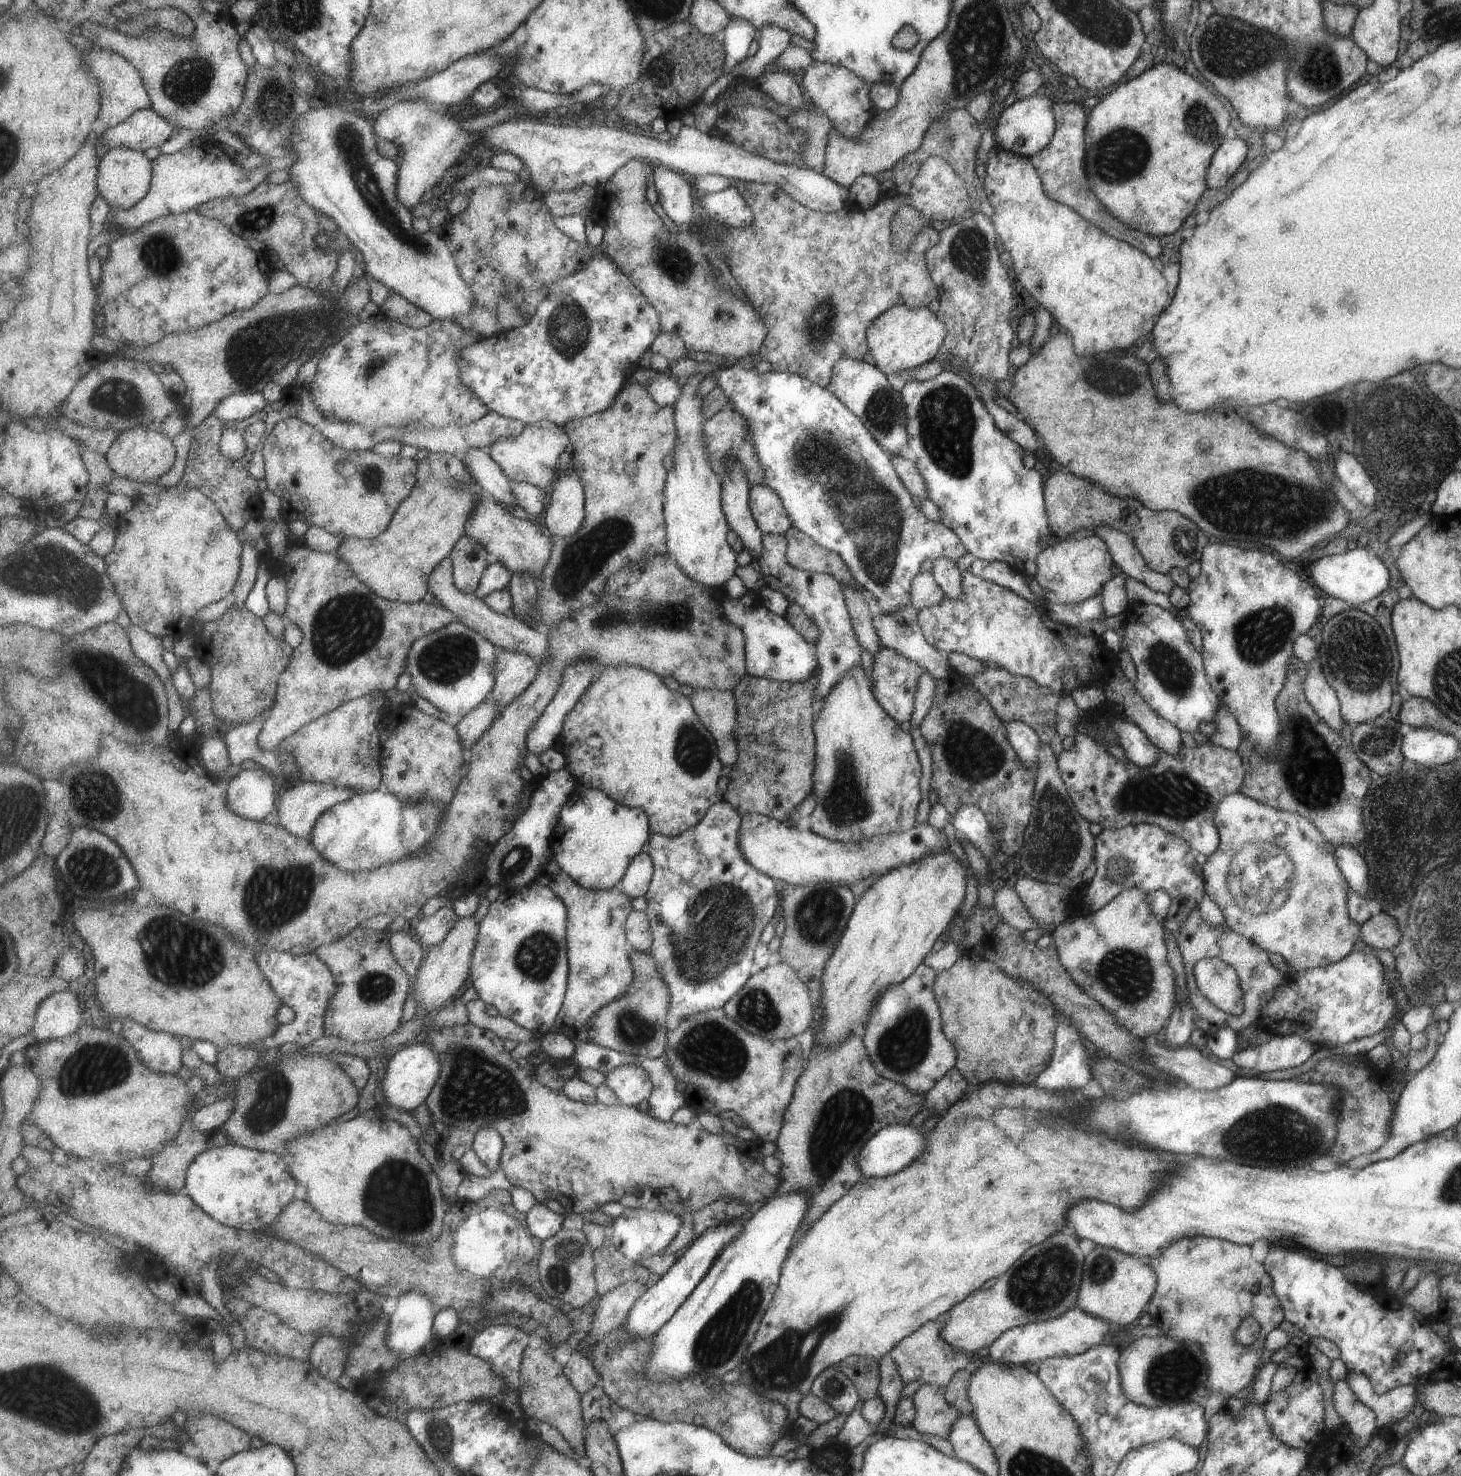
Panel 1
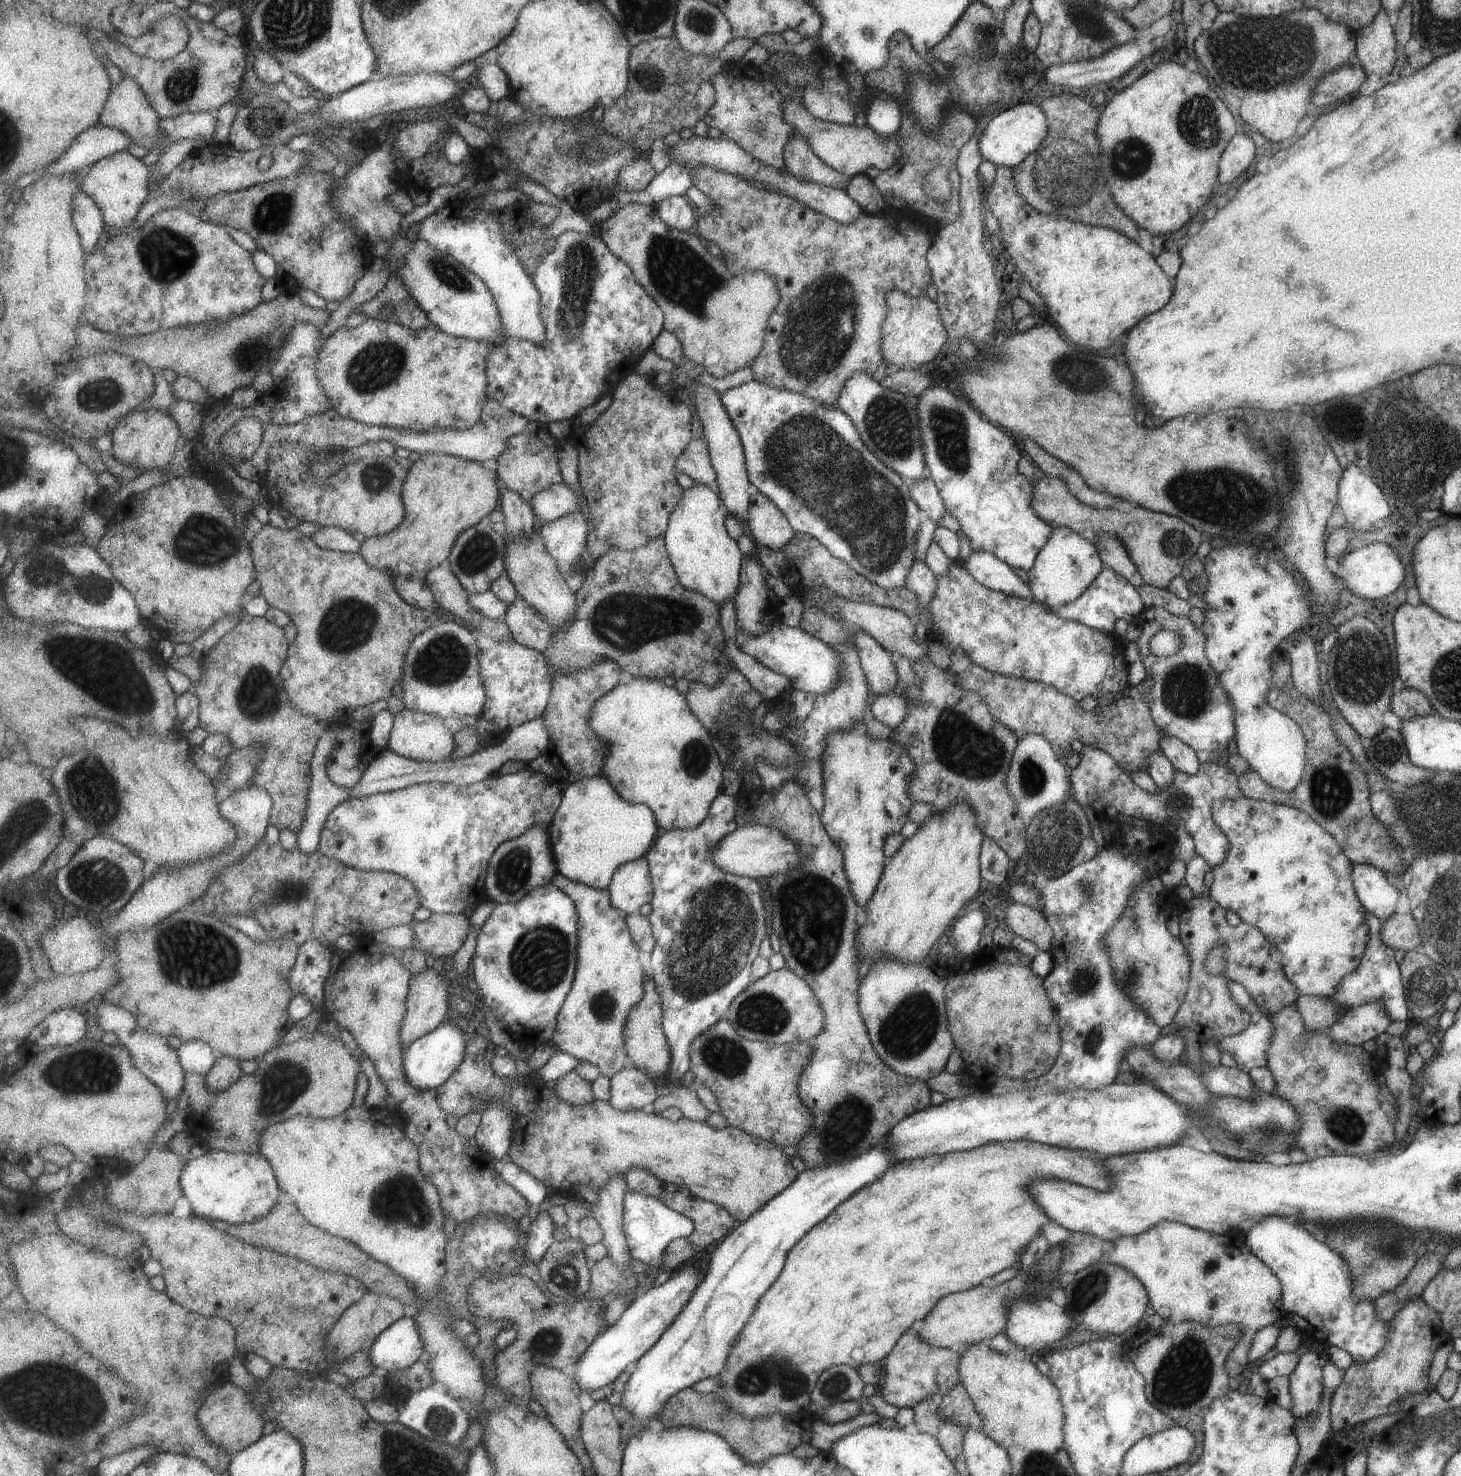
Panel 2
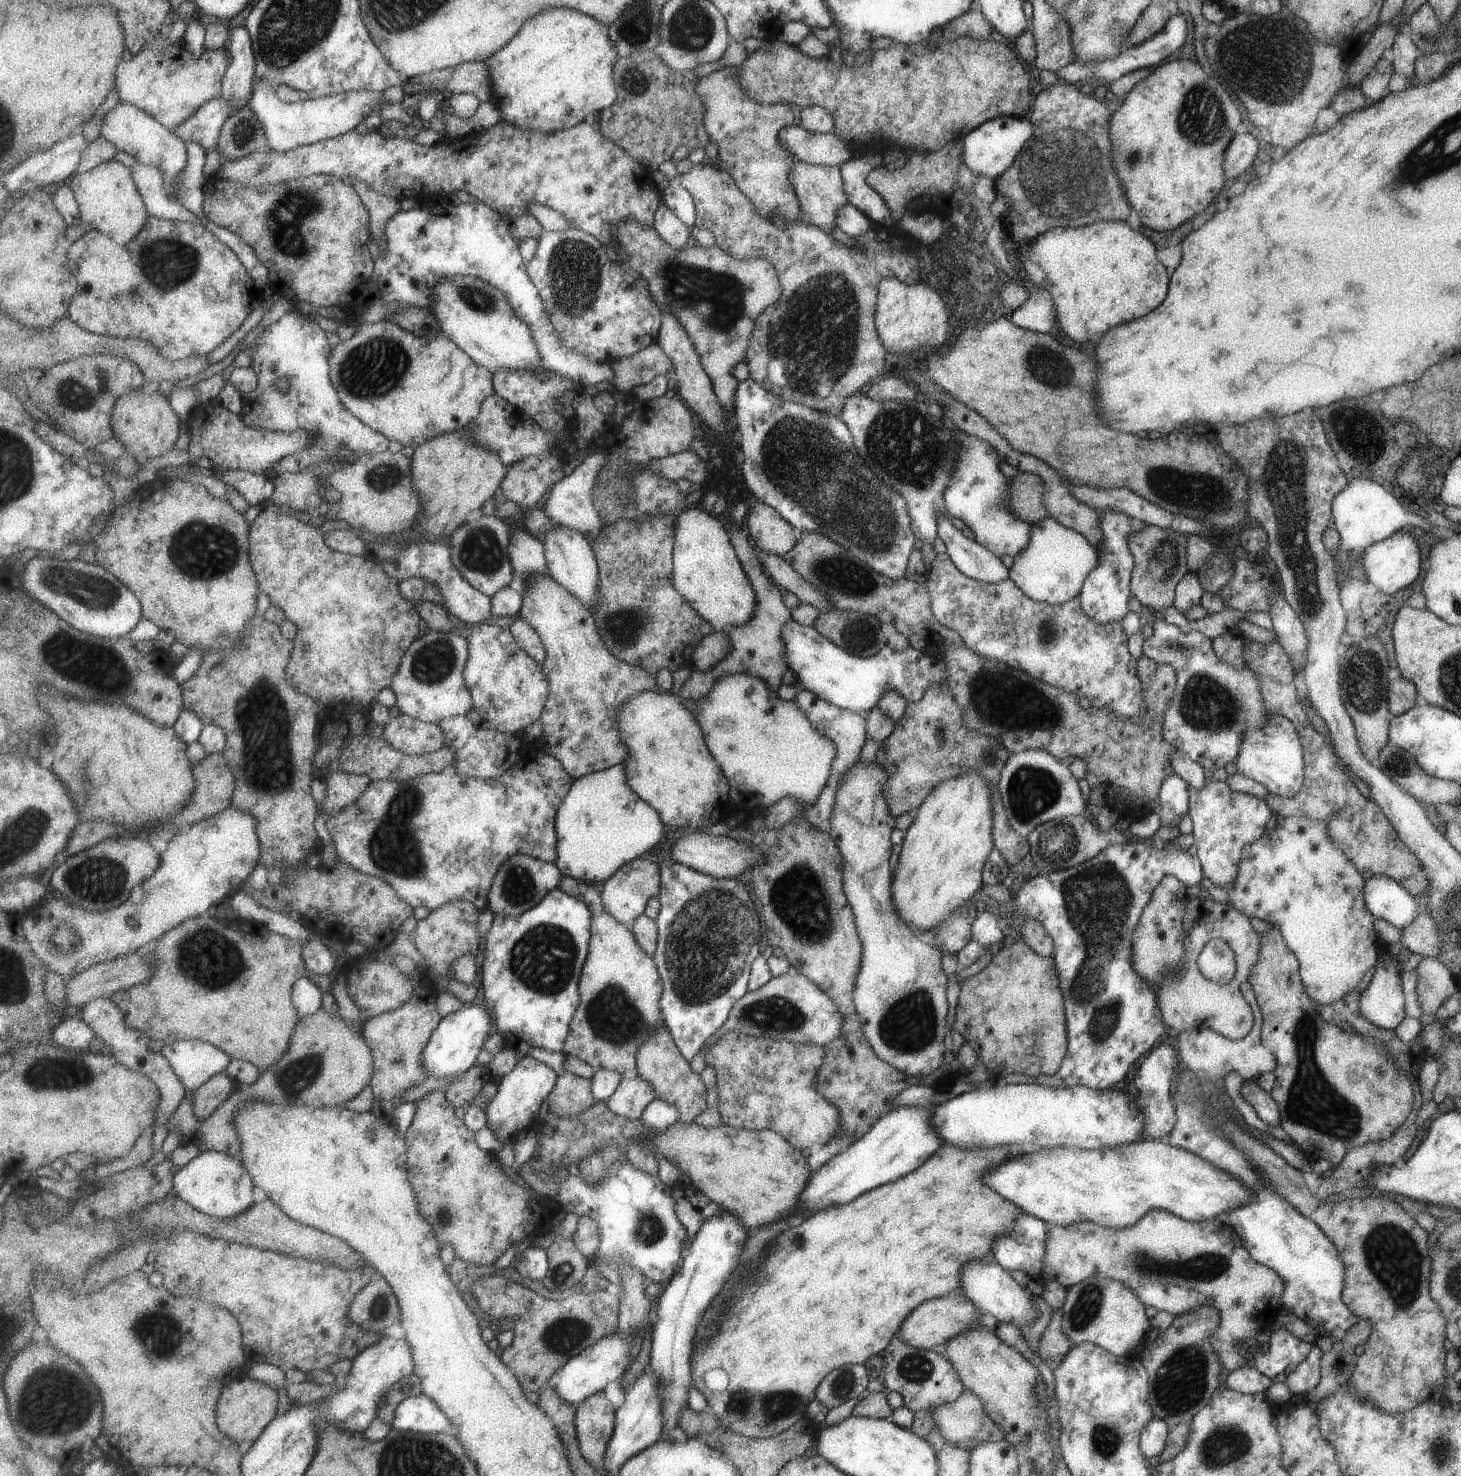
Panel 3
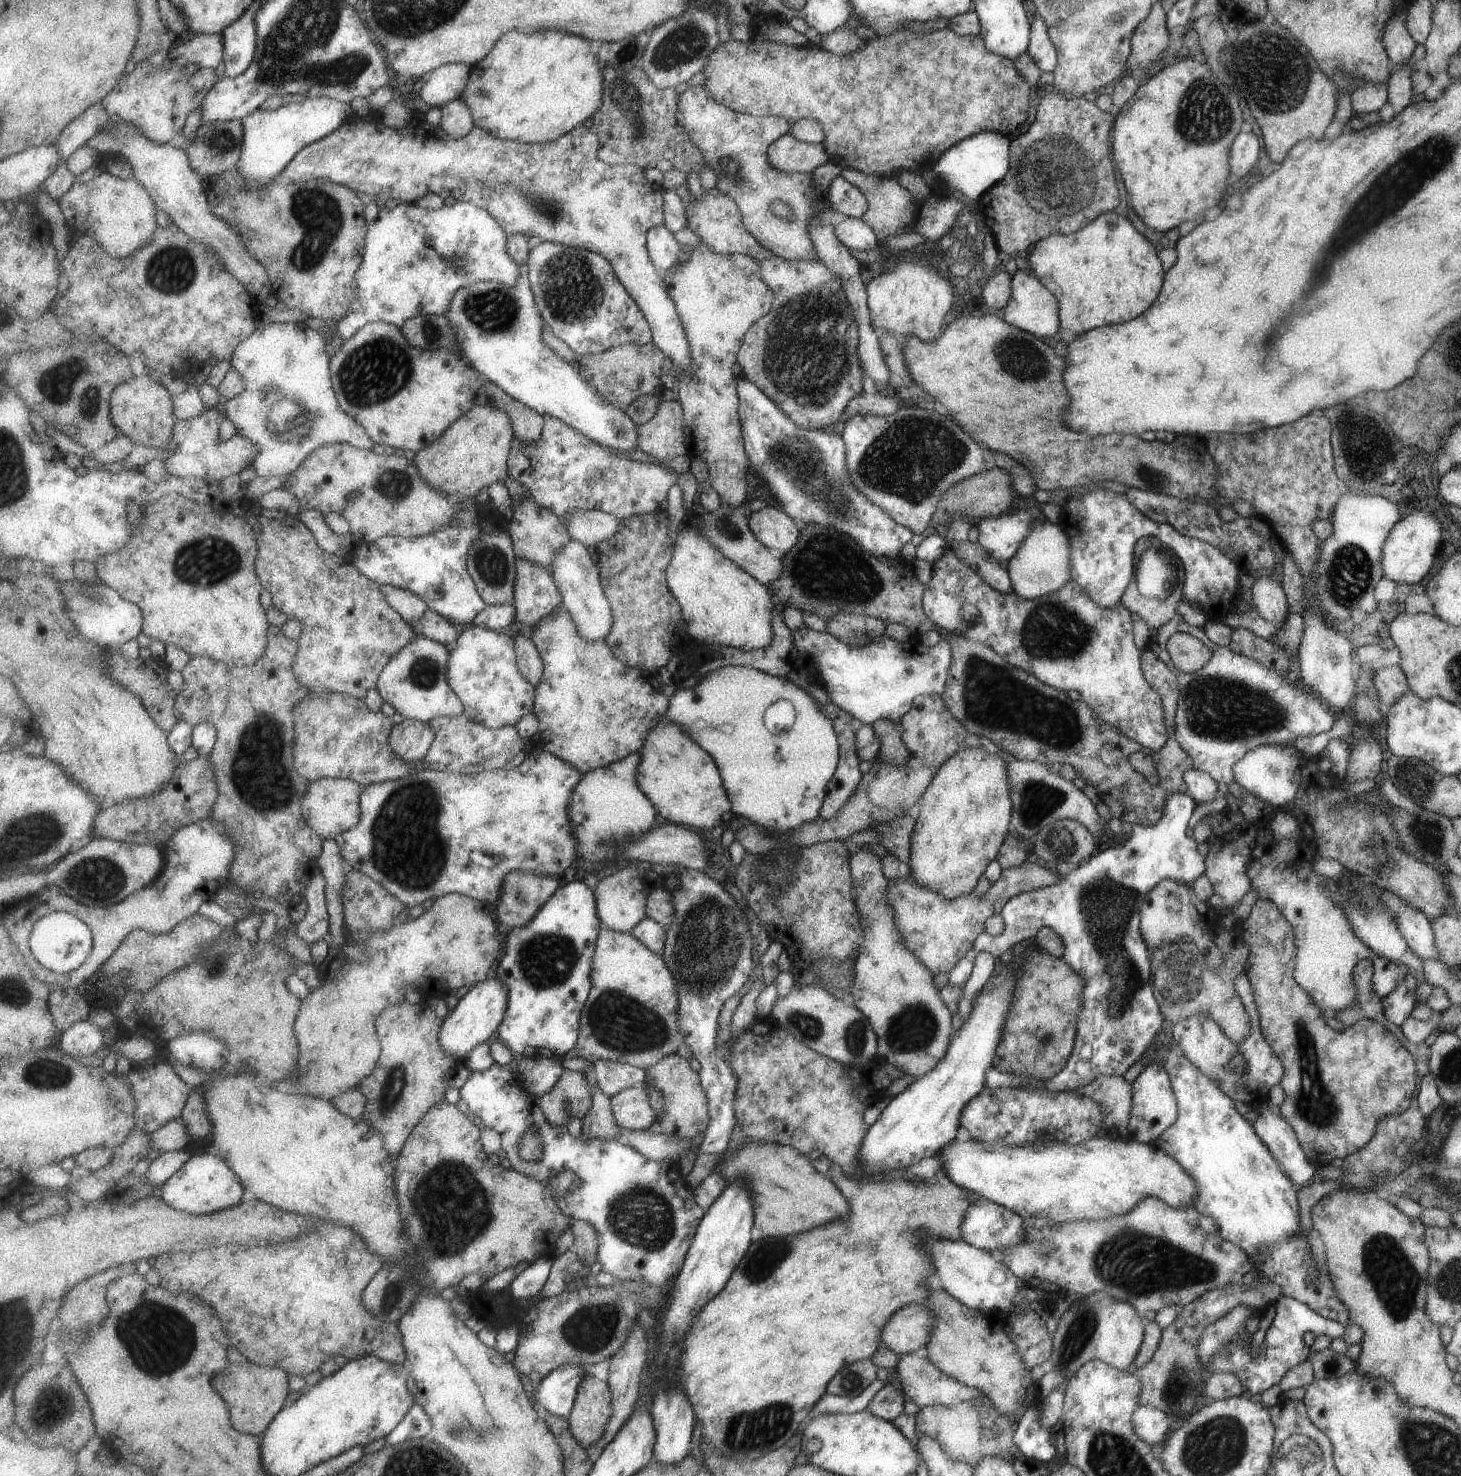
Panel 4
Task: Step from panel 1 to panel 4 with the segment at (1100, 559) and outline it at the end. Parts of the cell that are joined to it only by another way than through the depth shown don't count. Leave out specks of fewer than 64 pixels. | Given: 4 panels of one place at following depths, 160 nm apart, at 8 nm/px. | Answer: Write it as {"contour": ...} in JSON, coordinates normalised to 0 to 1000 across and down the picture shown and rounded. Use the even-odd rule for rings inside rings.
{"contour":[[[717,353],[707,354],[704,363],[690,380],[689,390],[692,400],[699,406],[707,406],[726,400],[732,394],[732,365],[726,356]]]}

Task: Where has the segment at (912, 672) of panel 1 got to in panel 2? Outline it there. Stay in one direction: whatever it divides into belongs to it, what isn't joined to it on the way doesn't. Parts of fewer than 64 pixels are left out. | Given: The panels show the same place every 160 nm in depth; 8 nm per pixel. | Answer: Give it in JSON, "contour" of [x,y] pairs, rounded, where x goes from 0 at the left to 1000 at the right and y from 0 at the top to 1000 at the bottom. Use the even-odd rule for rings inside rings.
{"contour":[[[615,462],[614,465],[611,466],[611,469],[597,474],[598,476],[595,478],[595,483],[604,491],[612,494],[617,490],[621,482],[619,473],[618,473],[619,470],[618,463]]]}

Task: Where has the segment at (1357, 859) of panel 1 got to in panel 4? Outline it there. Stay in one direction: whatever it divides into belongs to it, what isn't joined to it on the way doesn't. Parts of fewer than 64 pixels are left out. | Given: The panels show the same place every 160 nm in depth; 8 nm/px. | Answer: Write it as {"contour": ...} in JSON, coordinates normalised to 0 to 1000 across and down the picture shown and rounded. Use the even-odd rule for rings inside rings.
{"contour":[[[945,603],[944,608],[947,608],[953,614],[953,616],[956,617],[953,622],[964,642],[973,650],[985,651],[985,645],[982,642],[982,634],[977,621],[949,603]]]}

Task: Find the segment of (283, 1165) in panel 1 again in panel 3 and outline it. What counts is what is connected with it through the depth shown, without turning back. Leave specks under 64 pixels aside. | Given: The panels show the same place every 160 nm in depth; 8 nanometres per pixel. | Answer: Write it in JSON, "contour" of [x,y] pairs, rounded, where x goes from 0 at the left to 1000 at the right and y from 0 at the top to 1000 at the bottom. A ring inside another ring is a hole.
{"contour":[[[147,779],[138,780],[135,785],[132,785],[119,795],[121,811],[134,820],[149,825],[158,825],[170,820],[175,816],[175,804],[172,795],[164,784],[158,784]]]}

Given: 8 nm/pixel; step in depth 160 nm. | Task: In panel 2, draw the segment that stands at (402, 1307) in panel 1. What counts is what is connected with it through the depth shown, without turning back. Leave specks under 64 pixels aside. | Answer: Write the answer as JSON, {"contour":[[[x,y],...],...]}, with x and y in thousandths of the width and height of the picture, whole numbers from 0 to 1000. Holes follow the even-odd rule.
{"contour":[[[280,889],[260,904],[254,913],[253,918],[256,926],[264,927],[266,930],[288,925],[292,920],[290,912],[286,896]]]}

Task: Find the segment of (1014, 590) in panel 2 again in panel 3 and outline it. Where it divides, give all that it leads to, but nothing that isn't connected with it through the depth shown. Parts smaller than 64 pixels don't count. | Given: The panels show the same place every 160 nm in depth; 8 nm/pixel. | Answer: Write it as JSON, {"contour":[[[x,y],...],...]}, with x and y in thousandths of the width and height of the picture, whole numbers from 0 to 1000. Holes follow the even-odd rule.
{"contour":[[[643,342],[641,343],[641,358],[641,361],[643,366],[645,367],[648,375],[654,383],[655,387],[657,387],[661,392],[673,394],[675,396],[684,395],[690,392],[690,386],[684,381],[684,377],[680,377],[678,374],[672,371],[672,370],[667,366],[663,366],[659,363],[658,360],[654,359],[650,354],[645,351],[642,347]]]}

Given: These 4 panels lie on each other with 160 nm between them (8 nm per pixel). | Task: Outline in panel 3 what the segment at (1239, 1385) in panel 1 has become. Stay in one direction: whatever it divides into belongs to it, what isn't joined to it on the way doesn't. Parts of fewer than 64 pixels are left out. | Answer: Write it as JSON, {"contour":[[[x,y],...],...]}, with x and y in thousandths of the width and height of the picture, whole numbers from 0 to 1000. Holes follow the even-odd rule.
{"contour":[[[789,819],[784,822],[784,824],[782,824],[777,830],[767,833],[759,833],[758,831],[754,831],[749,829],[744,829],[743,827],[732,831],[721,830],[716,833],[716,850],[713,852],[713,859],[712,862],[715,863],[715,864],[719,864],[719,866],[721,866],[722,868],[729,873],[732,873],[734,870],[747,864],[764,867],[771,872],[773,872],[778,878],[780,878],[780,882],[784,882],[784,885],[789,886],[792,888],[798,888],[803,892],[807,890],[815,890],[817,887],[822,885],[831,886],[834,888],[834,890],[836,890],[836,898],[834,898],[833,904],[829,904],[828,907],[828,911],[829,911],[829,913],[832,916],[832,918],[835,921],[835,925],[836,926],[836,935],[838,932],[842,929],[858,923],[858,916],[856,915],[855,913],[857,909],[861,909],[861,903],[864,902],[866,898],[869,899],[873,893],[877,890],[877,886],[876,879],[879,875],[879,869],[873,864],[873,862],[858,854],[854,850],[854,847],[849,843],[849,842],[848,843],[847,841],[845,841],[845,839],[845,837],[841,837],[840,835],[837,834],[837,832],[834,831],[830,827],[821,828],[811,827],[810,826],[806,825],[805,823],[801,822],[795,819]]]}

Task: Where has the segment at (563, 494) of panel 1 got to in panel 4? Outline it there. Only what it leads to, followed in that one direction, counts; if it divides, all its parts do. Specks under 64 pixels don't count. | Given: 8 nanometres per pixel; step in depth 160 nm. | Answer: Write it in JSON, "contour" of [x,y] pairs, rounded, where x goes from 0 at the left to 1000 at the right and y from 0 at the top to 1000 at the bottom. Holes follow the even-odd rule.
{"contour":[[[391,366],[388,370],[385,370],[380,375],[379,385],[380,385],[380,388],[378,390],[383,398],[383,402],[385,404],[384,410],[391,416],[391,419],[395,424],[395,428],[399,431],[399,434],[403,434],[403,435],[415,434],[415,430],[418,430],[420,421],[418,408],[414,404],[411,383],[406,381],[402,370],[397,367]]]}

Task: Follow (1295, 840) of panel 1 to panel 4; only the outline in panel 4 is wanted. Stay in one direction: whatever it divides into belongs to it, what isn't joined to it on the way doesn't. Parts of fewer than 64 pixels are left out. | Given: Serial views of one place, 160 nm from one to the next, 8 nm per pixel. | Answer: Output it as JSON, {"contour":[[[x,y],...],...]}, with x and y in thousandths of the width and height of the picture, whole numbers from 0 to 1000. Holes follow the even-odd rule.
{"contour":[[[871,568],[867,572],[862,574],[860,573],[857,576],[857,581],[855,581],[855,588],[853,589],[856,600],[860,604],[860,608],[871,611],[873,614],[876,615],[877,619],[879,620],[882,627],[885,627],[885,633],[887,637],[887,652],[885,663],[886,663],[888,668],[890,668],[890,671],[895,672],[896,676],[898,676],[898,679],[904,685],[912,684],[916,686],[916,684],[929,682],[930,672],[929,672],[928,666],[926,665],[926,657],[932,651],[936,651],[939,656],[938,672],[944,678],[948,676],[951,672],[955,671],[956,667],[960,665],[960,663],[963,661],[963,654],[962,653],[955,653],[955,652],[951,652],[951,650],[945,649],[945,647],[941,646],[931,638],[931,636],[926,633],[923,622],[921,622],[920,617],[912,612],[911,608],[908,607],[908,604],[906,603],[904,598],[906,598],[906,595],[898,590],[898,588],[897,588],[897,584],[890,583],[890,587],[889,588],[886,587],[882,588],[884,583],[888,583],[890,581],[889,571],[886,570],[886,569]]]}

